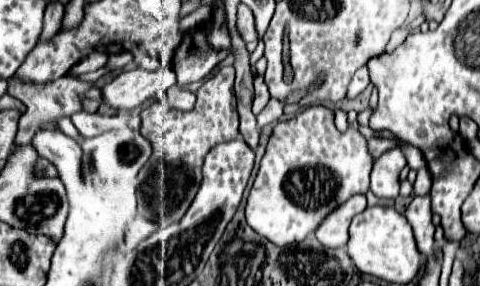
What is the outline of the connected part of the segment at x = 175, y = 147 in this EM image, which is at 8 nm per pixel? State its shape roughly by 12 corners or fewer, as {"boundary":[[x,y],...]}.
{"boundary":[[234,68],[190,112],[142,110],[152,158],[138,212],[158,226],[192,204],[210,148],[238,138]]}

